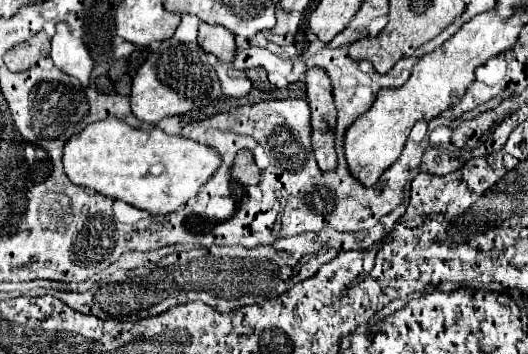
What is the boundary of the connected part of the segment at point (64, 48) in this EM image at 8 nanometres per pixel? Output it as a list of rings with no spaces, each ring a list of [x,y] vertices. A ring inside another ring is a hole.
[[[57,24],[57,32],[51,38],[49,56],[61,72],[79,78],[83,86],[89,84],[89,76],[91,76],[91,70],[93,70],[93,60],[87,52],[83,40],[75,38],[65,24]]]

